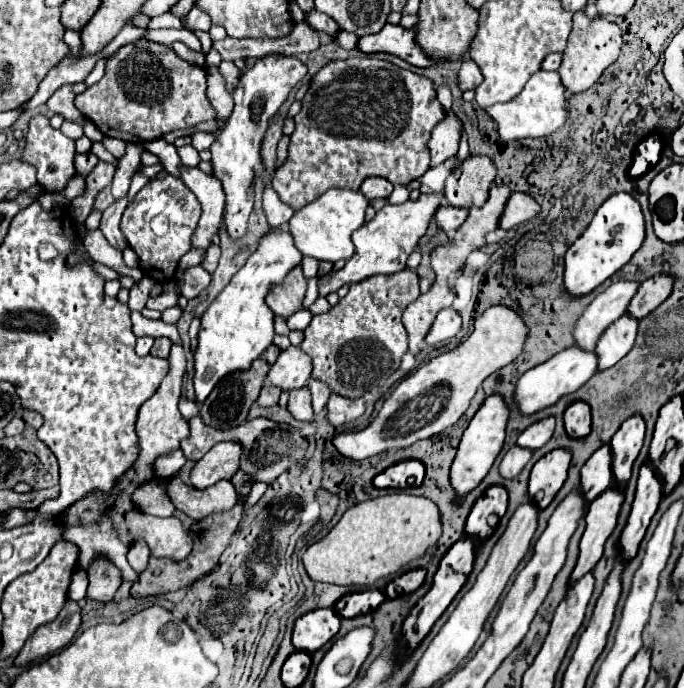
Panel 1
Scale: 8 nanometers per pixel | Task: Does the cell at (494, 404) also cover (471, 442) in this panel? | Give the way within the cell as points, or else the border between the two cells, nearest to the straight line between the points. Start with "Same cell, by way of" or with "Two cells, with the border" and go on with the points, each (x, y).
Same cell, by way of (484, 424)

